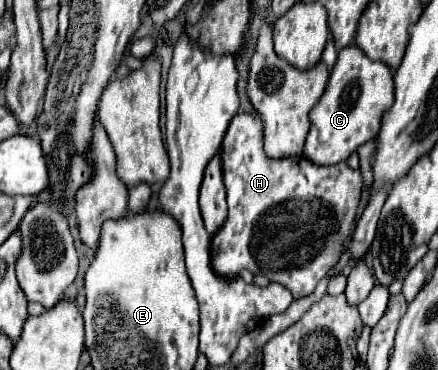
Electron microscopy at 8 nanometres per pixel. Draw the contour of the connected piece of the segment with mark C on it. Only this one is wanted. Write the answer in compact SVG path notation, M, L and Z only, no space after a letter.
M345 46L331 70L327 90L311 110L311 130L305 138L303 154L311 162L331 166L347 160L359 146L379 132L383 112L393 104L393 74L383 62L373 62L357 46Z

